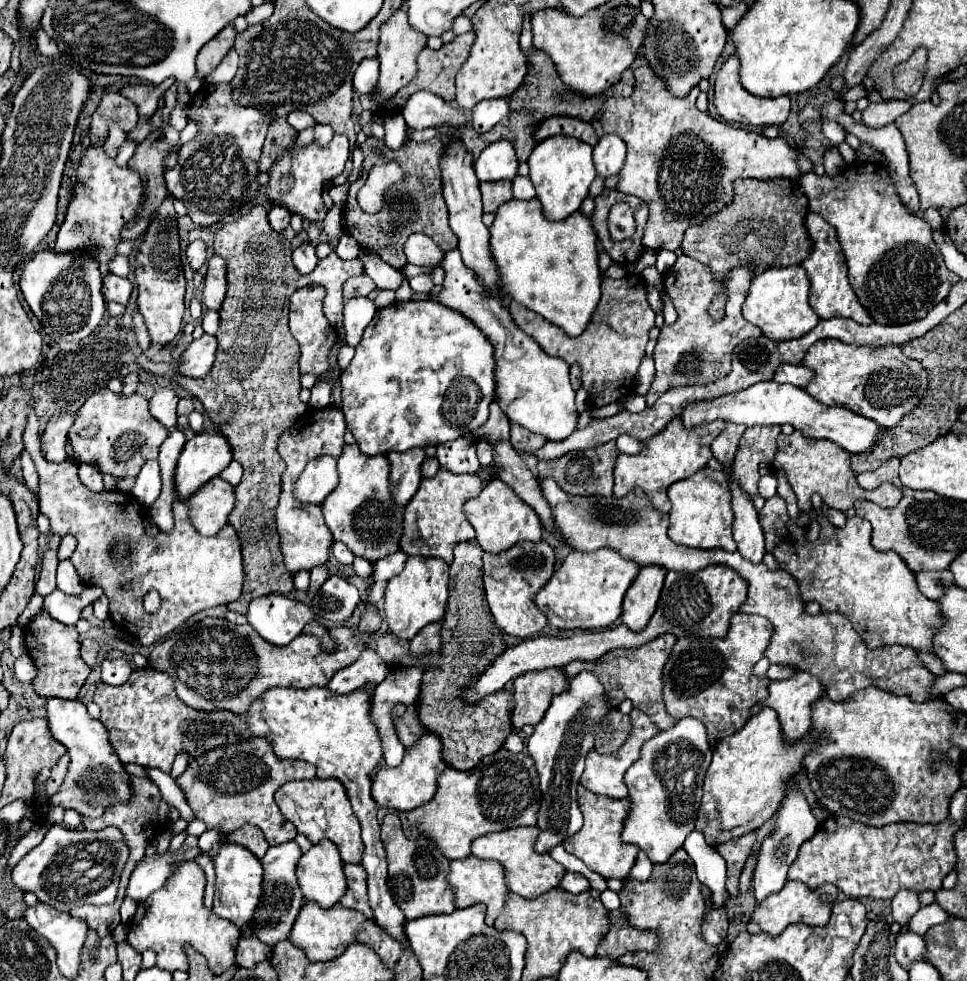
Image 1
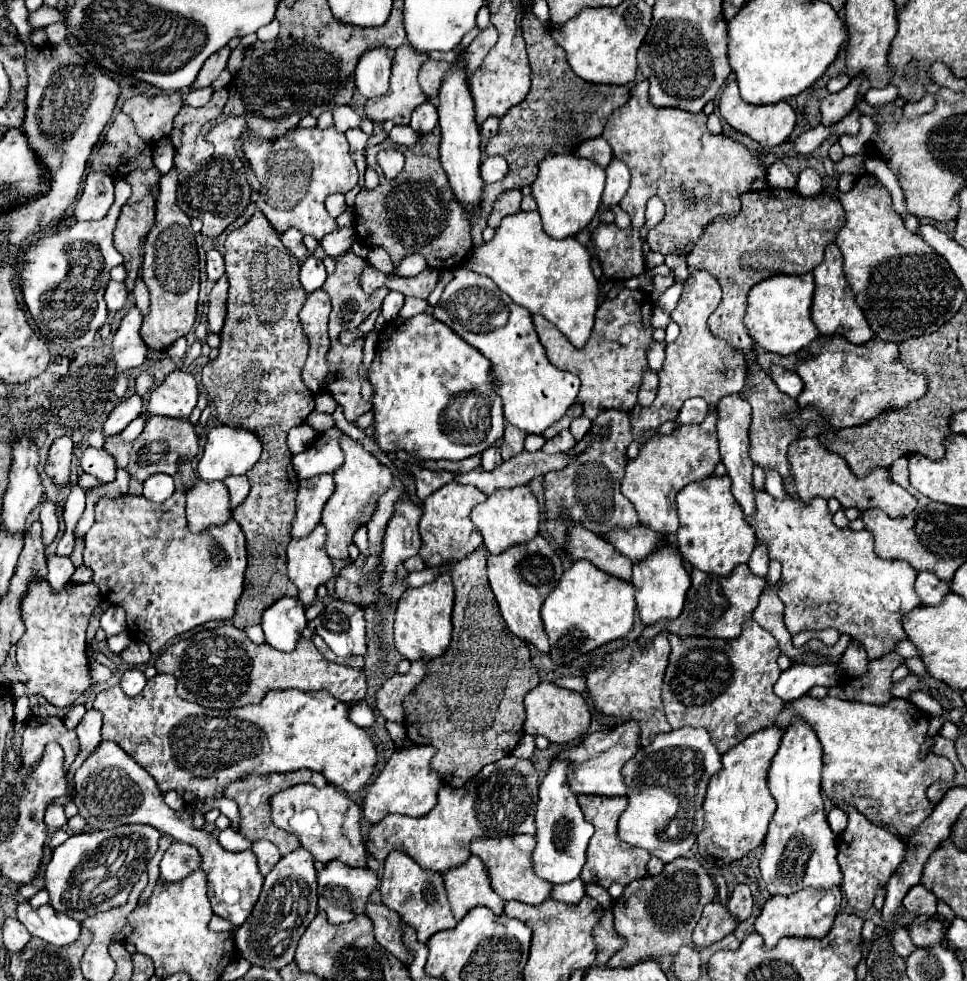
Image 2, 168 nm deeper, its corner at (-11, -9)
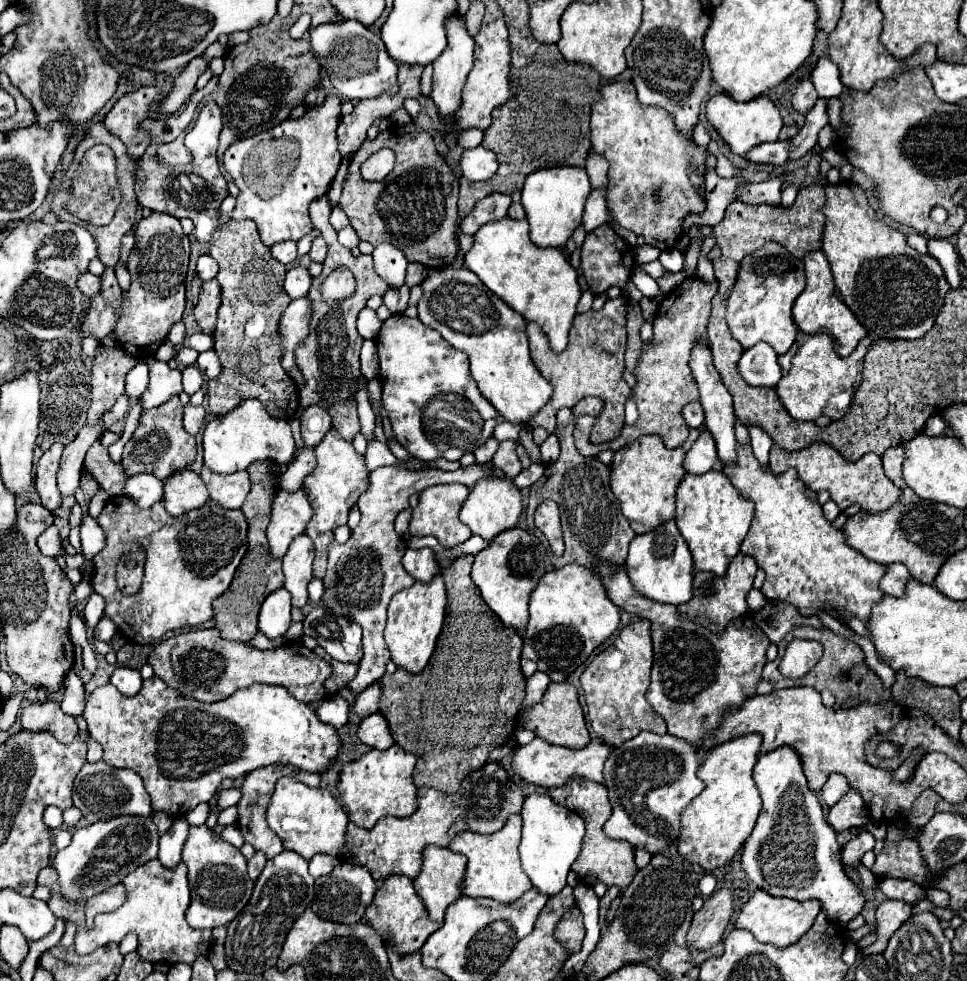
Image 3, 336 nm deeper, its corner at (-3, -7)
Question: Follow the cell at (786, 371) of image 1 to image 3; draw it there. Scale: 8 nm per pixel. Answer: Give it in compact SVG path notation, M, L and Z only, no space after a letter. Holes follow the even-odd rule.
M761 342L745 350L739 360L739 372L751 386L769 386L775 388L781 380L781 366L777 362L775 350Z

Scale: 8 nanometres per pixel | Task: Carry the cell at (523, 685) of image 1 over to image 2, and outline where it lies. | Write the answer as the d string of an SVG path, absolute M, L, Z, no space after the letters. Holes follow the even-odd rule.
M541 682L537 688L533 688L525 696L525 708L527 708L527 720L525 720L525 732L531 736L545 736L551 744L569 744L577 738L581 738L591 724L591 712L587 708L585 698L579 692L559 688L553 682Z

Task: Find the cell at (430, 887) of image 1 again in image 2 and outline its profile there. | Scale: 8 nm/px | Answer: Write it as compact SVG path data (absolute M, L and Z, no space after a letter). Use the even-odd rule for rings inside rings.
M393 850L385 860L385 872L381 878L381 902L387 908L399 912L399 916L417 930L417 940L421 944L427 944L427 940L435 932L457 926L457 920L453 918L449 902L447 902L441 874L423 870L417 862L413 862L401 850Z

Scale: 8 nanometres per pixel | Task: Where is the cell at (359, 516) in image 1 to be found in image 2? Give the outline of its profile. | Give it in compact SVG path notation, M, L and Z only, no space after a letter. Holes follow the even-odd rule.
M343 434L339 438L339 442L341 442L341 450L345 452L345 462L339 470L333 472L335 492L331 494L329 502L325 504L323 518L321 518L321 524L325 524L325 528L327 528L325 552L331 560L347 560L349 558L347 546L353 542L355 530L371 520L379 496L383 492L387 492L393 484L391 470L385 464L381 464L373 454L369 454L359 442L351 440L347 434Z

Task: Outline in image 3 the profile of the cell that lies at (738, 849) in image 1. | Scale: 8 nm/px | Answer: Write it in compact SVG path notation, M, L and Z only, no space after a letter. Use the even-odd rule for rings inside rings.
M715 890L703 904L703 908L693 916L687 942L691 948L707 950L717 944L733 914L733 890Z

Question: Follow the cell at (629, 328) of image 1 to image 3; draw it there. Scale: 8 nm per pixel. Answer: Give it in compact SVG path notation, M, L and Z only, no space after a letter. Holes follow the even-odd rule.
M611 298L605 302L601 310L589 310L585 314L577 314L571 326L569 334L569 346L563 352L553 352L549 346L549 340L545 332L535 324L527 322L527 336L529 336L529 348L531 348L531 358L539 372L547 376L547 380L553 384L555 392L551 400L533 416L529 422L531 428L543 426L549 432L553 432L555 426L555 412L563 406L573 408L581 398L595 396L605 402L603 412L597 416L593 430L591 430L590 440L593 442L609 442L611 438L619 436L625 420L623 420L623 408L625 400L631 394L631 388L627 386L623 372L625 372L625 344L627 344L627 330L625 330L625 316L627 316L627 298Z

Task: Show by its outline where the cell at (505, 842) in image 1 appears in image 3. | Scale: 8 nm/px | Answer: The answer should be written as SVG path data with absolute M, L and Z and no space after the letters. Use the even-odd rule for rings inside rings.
M513 816L513 820L507 820L505 828L493 834L475 834L475 832L461 832L453 838L453 844L449 848L453 852L467 856L467 874L465 874L465 896L473 898L493 898L501 904L513 904L519 900L527 890L533 888L531 880L525 876L525 872L519 866L519 846L521 840L521 816Z

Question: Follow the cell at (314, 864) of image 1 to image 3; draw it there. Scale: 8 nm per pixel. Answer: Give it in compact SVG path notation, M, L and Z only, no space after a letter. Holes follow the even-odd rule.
M339 862L333 868L333 872L315 880L315 902L311 904L311 908L319 918L351 924L351 922L357 922L363 918L365 908L371 904L375 890L377 890L375 880L371 878L371 874L365 866Z

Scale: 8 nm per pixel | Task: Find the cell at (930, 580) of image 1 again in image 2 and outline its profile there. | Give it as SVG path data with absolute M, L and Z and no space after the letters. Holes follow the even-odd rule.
M917 572L915 592L923 604L939 604L945 594L949 594L949 582L941 582L933 572Z

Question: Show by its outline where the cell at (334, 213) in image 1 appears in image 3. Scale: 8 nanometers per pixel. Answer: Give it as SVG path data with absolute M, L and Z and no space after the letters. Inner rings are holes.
M319 236L319 238L313 240L313 246L311 246L309 256L311 256L315 262L323 262L323 260L325 260L325 254L327 254L327 244L325 244L325 240Z

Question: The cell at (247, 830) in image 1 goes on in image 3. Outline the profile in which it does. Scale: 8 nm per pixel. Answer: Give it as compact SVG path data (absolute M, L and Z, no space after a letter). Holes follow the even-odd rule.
M255 850L255 854L247 860L247 866L249 866L249 878L251 878L251 880L257 880L257 876L261 874L261 870L265 868L265 862L267 862L265 852Z

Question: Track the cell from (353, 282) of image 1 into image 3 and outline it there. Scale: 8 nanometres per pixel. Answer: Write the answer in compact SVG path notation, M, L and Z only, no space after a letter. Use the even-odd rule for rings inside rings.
M327 196L317 198L309 206L309 214L311 214L313 226L325 238L329 252L327 252L327 258L323 262L321 276L313 278L313 284L311 284L311 290L309 290L309 300L313 304L311 326L315 328L315 332L311 332L307 336L307 340L297 348L297 366L299 366L301 374L305 376L305 384L299 390L299 404L301 406L311 406L311 404L325 406L329 410L331 418L333 418L333 428L345 440L353 440L353 436L359 432L359 416L357 416L357 406L355 406L355 382L361 376L361 372L359 372L359 350L361 350L361 342L363 342L355 324L357 324L357 316L365 308L367 300L375 294L383 296L389 286L385 284L385 280L381 280L377 276L377 272L373 268L373 256L363 256L363 254L353 256L345 246L341 246L337 242L337 232L329 224L331 202L329 202ZM339 266L345 266L353 272L357 286L355 286L355 292L353 292L351 298L327 302L321 296L321 284Z

